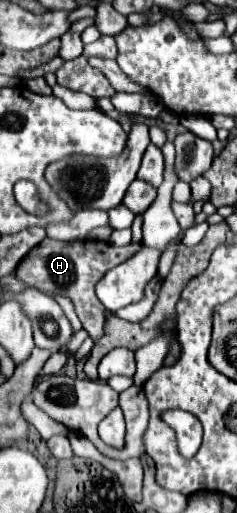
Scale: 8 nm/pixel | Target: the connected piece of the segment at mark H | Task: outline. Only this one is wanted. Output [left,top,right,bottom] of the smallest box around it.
[16,239,140,339]

